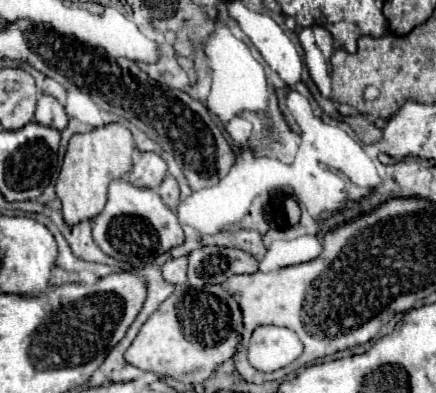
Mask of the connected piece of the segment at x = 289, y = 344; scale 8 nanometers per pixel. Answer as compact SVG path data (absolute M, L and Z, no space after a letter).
M258 326L248 346L248 362L260 372L274 372L290 366L304 352L296 332L280 326Z

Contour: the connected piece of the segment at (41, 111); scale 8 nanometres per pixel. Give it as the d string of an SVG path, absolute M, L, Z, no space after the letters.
M46 94L36 103L34 120L38 124L48 124L58 130L64 130L68 124L68 116L64 112L64 106L54 96L46 96Z

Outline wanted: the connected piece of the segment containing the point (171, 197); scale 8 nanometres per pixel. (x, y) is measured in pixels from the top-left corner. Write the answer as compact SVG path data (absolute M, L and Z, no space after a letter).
M172 176L164 178L164 182L158 186L158 194L170 210L176 210L178 202L180 202L180 190L178 190L178 182Z

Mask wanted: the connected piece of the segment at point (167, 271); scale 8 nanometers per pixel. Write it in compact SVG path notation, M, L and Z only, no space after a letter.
M182 256L182 258L172 258L170 262L166 262L162 266L162 272L164 272L164 278L172 284L186 284L186 272L188 272L188 258Z

